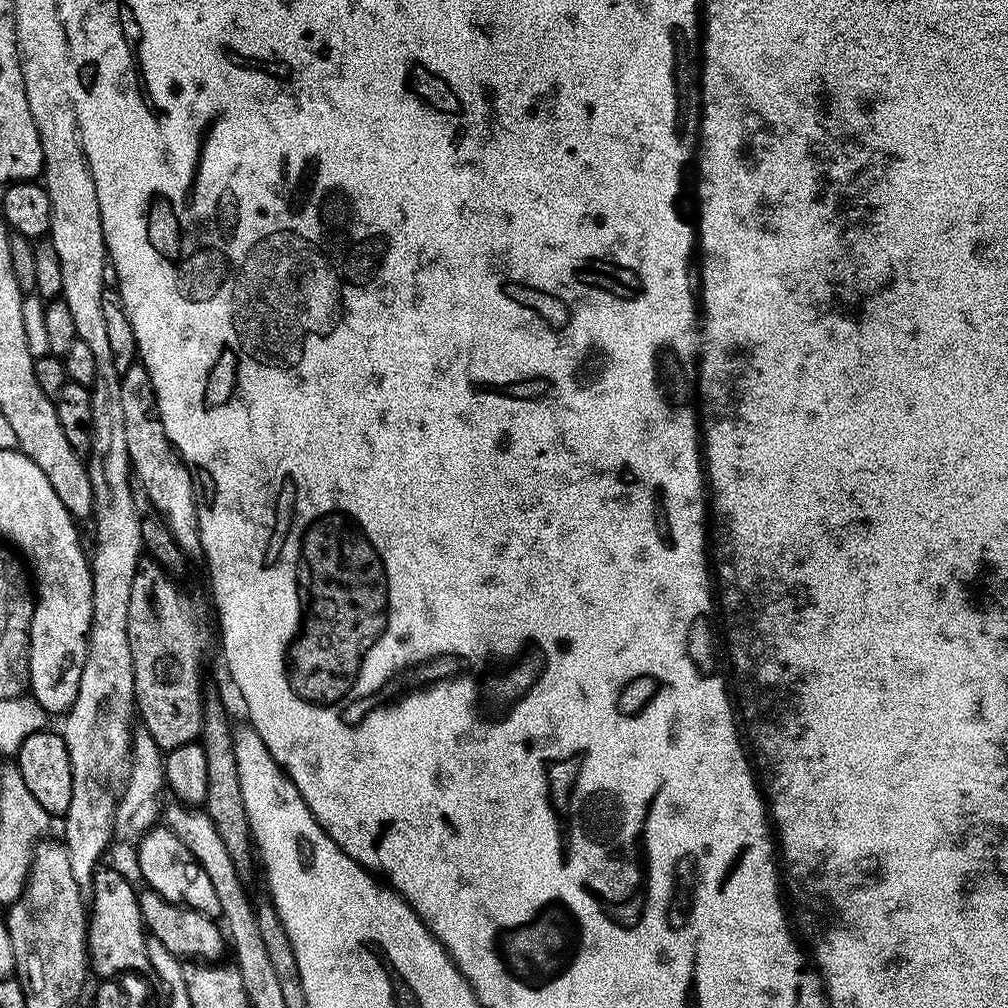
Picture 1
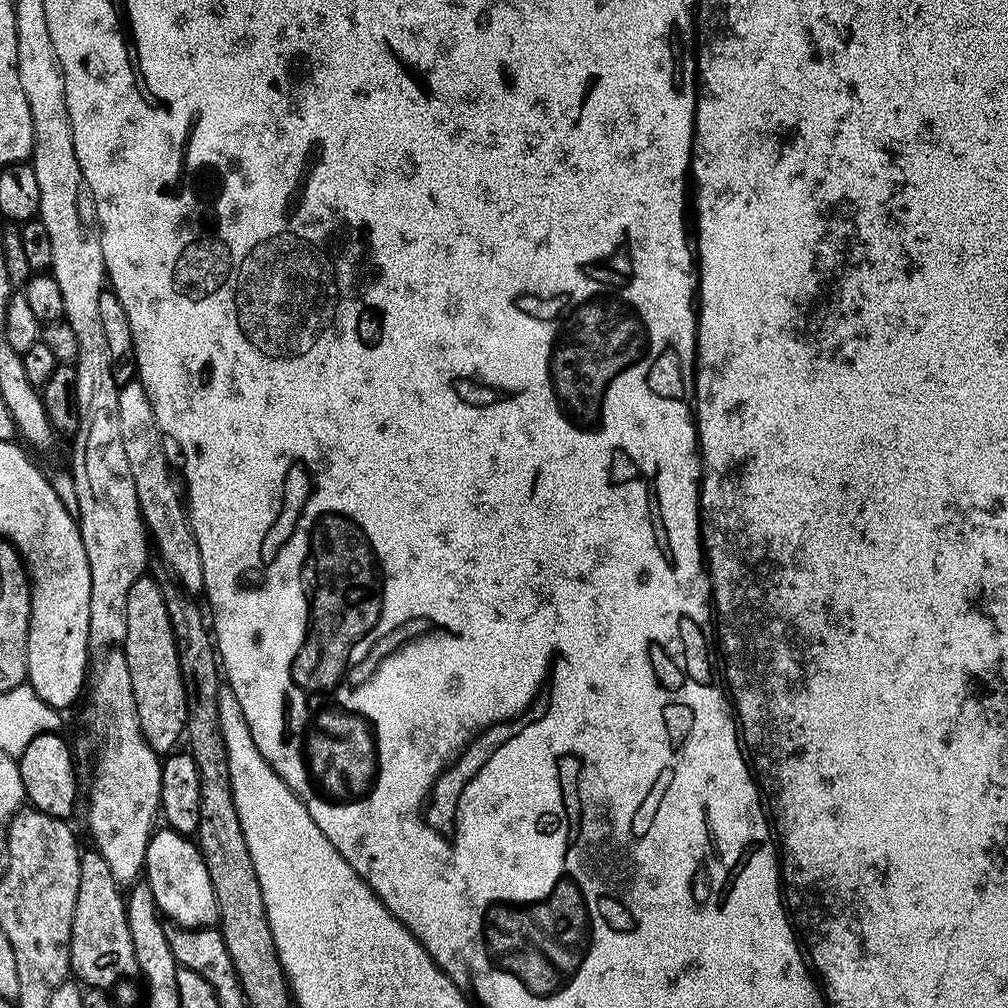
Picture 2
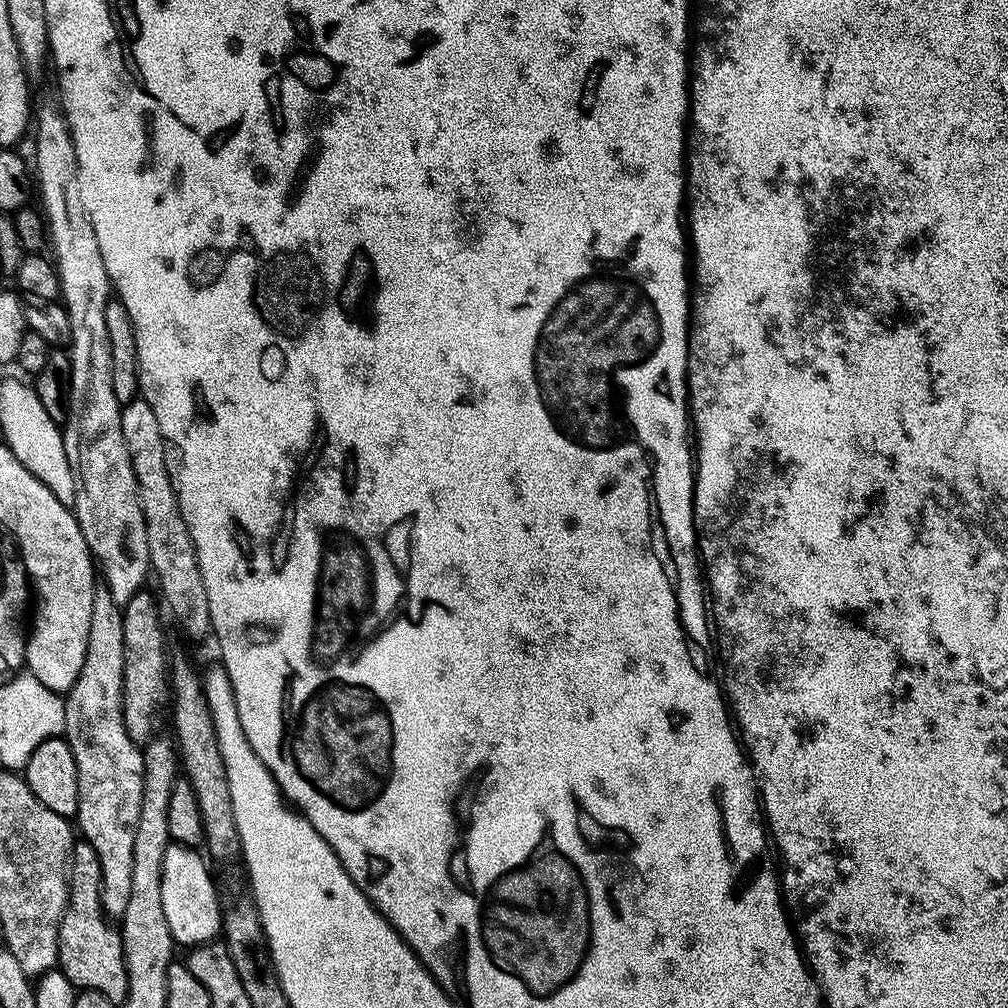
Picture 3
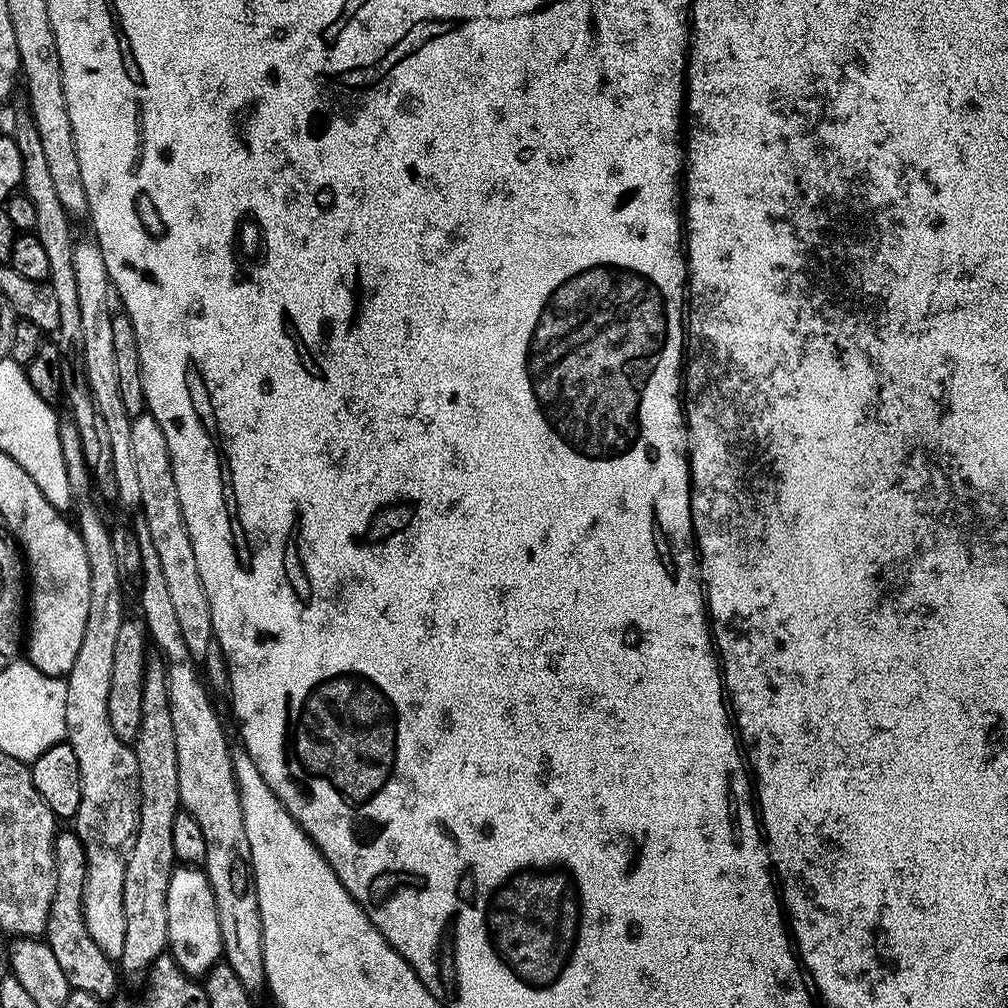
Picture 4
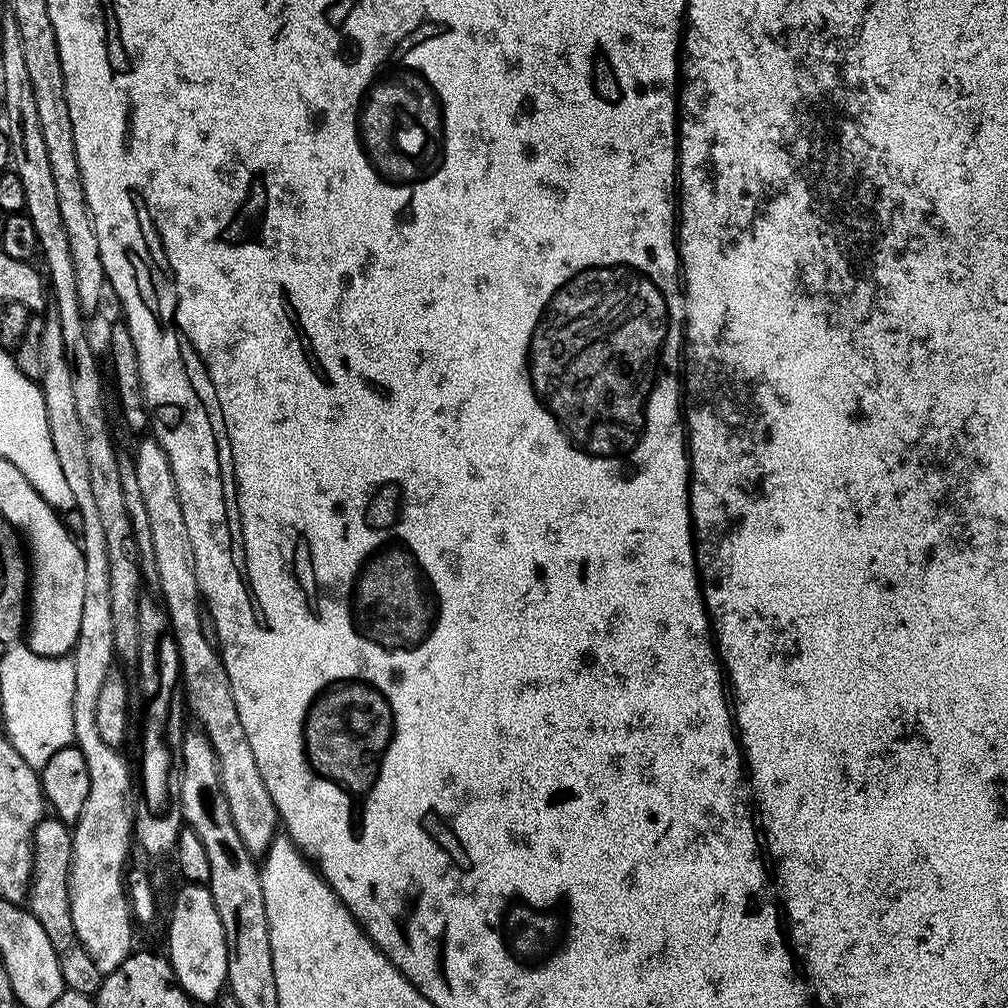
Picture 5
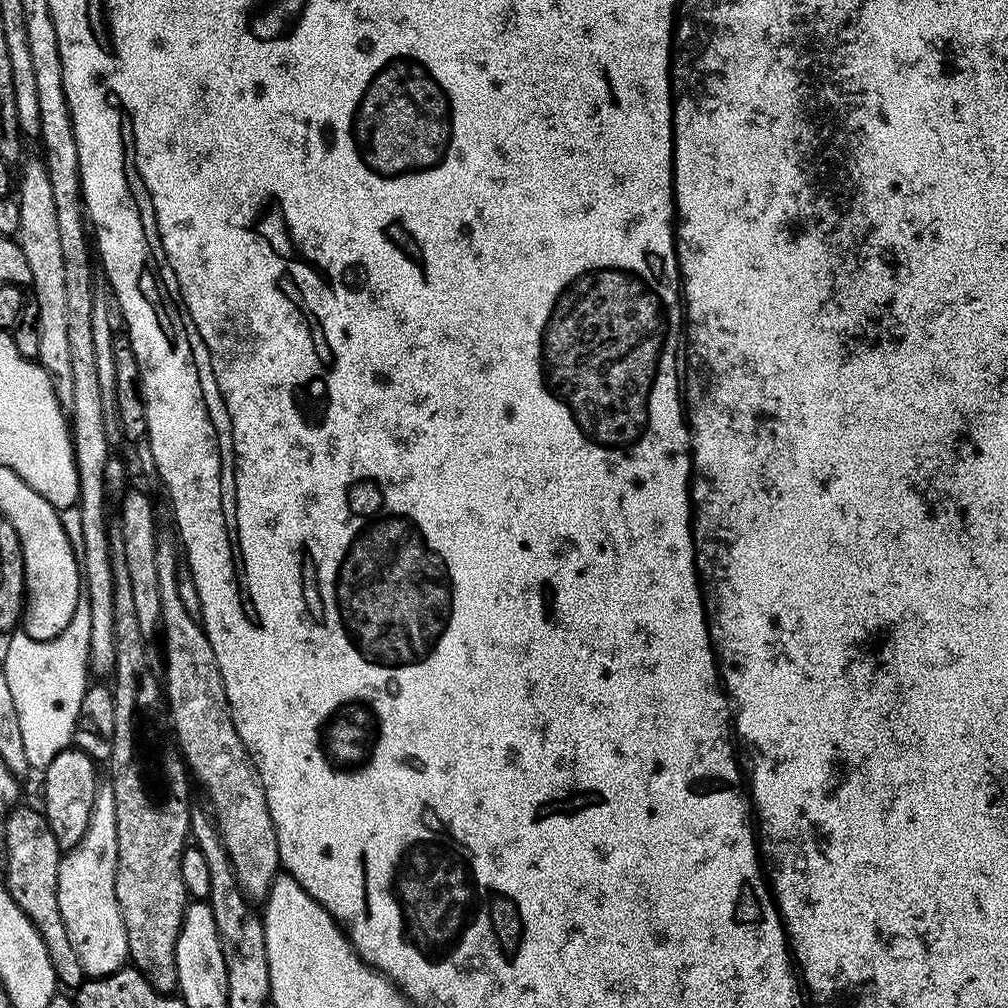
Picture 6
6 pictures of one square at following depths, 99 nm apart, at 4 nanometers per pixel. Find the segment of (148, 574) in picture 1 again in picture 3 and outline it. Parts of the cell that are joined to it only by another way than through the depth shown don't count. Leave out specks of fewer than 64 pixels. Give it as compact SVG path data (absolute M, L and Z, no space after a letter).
M141 590L134 594L134 598L130 598L130 602L122 605L124 617L122 618L122 642L124 643L124 665L122 666L122 718L126 722L126 734L130 734L130 738L138 745L149 744L155 736L161 731L160 723L165 723L166 709L170 704L170 651L164 645L164 628L160 625L160 612L156 609L157 597L151 596L148 590Z

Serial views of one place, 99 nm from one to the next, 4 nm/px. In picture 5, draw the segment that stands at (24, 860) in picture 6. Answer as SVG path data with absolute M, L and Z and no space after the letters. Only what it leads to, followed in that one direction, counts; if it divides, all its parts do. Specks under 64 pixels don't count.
M45 818L36 825L32 842L32 882L28 885L26 897L27 911L46 930L46 938L50 938L50 946L54 946L58 966L62 970L62 978L67 991L82 993L95 997L100 988L102 974L98 966L86 954L82 942L76 936L74 922L70 918L70 894L68 893L68 872L72 869L72 832L63 820Z

